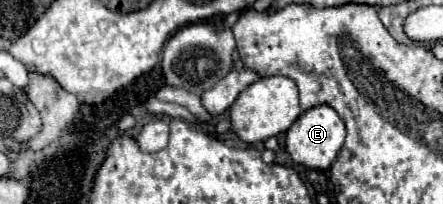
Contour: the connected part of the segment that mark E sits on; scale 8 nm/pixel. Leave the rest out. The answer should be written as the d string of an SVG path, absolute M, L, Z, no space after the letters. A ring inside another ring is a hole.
M320 105L320 107L314 107L314 109L302 113L294 121L294 125L288 129L286 151L294 163L304 165L308 169L322 169L324 171L334 163L340 149L344 147L344 137L346 137L346 129L344 129L344 123L338 117L338 113L328 105Z

